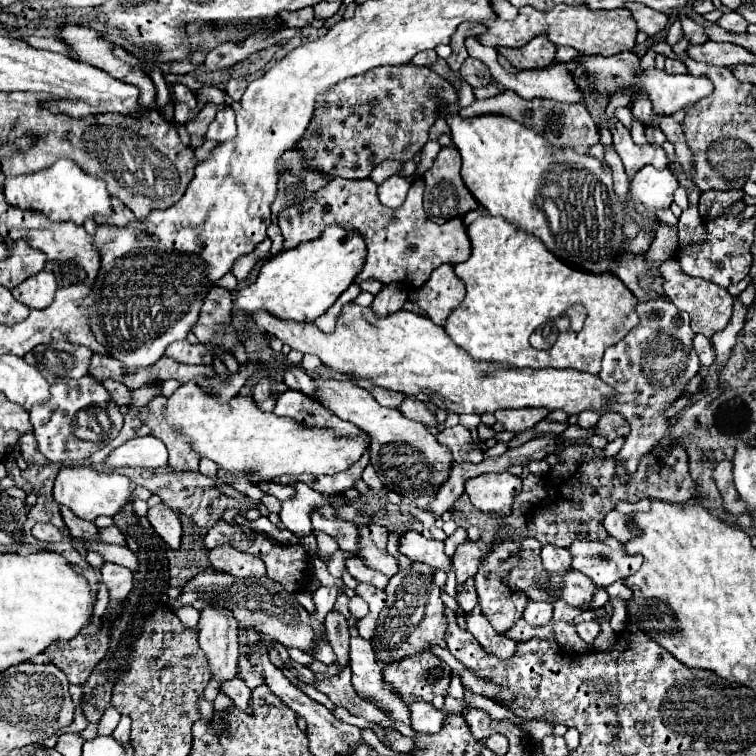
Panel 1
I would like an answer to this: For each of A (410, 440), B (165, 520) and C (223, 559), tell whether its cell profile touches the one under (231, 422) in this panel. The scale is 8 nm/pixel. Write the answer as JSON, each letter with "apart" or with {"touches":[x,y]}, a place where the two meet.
{"A":{"touches":[370,439]},"B":"apart","C":"apart"}

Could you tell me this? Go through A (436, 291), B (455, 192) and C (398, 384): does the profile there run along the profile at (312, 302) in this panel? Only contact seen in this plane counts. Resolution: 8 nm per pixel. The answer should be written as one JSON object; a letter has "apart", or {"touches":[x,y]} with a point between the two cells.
{"A":"apart","B":"apart","C":{"touches":[279,317]}}

